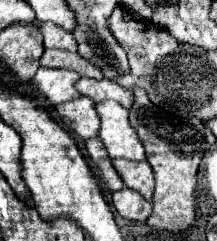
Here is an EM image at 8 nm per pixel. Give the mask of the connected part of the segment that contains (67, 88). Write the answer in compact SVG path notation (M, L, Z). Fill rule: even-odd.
M38 68L36 76L32 78L34 88L50 102L50 104L62 104L72 98L78 98L74 84L80 76L72 70L58 70L58 68Z

